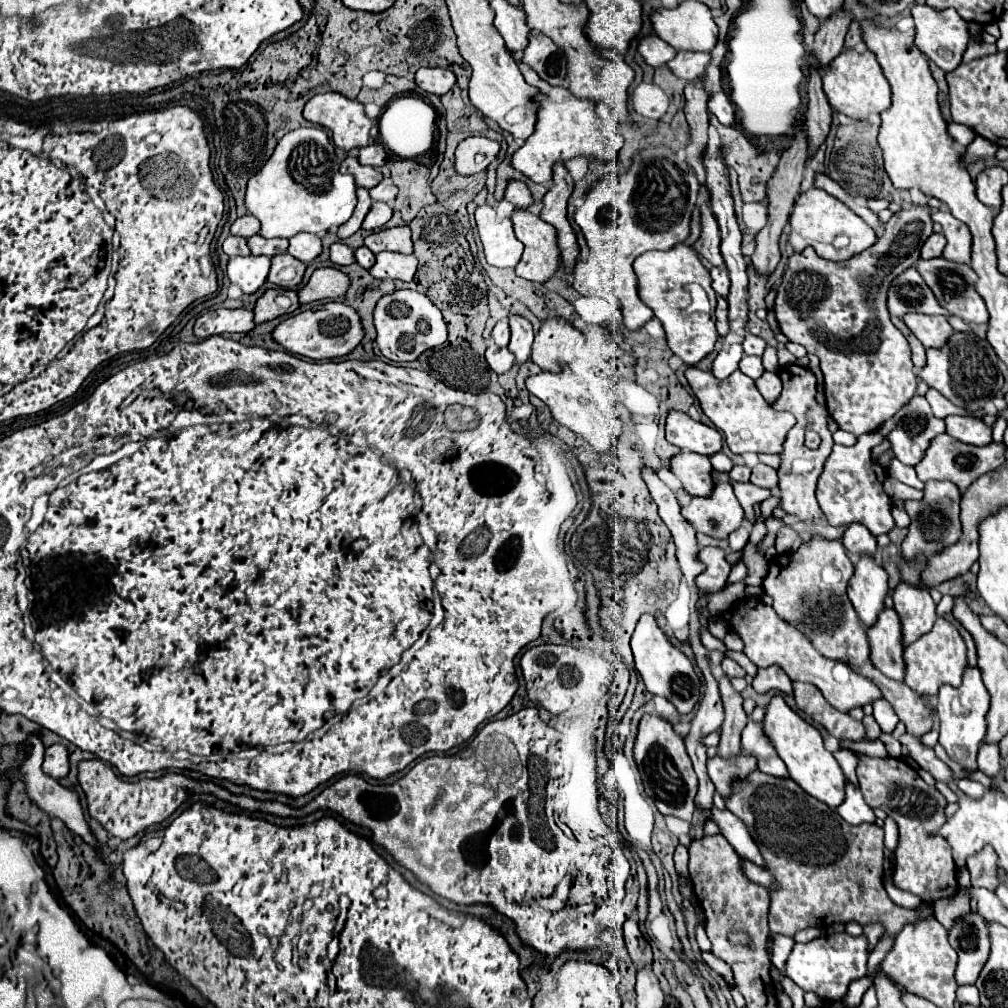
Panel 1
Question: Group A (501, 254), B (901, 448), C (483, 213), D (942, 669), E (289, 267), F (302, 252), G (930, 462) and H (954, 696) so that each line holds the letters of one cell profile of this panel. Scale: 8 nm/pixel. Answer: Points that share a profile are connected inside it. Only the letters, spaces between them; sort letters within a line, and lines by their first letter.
A C
B
D
E
F
G
H

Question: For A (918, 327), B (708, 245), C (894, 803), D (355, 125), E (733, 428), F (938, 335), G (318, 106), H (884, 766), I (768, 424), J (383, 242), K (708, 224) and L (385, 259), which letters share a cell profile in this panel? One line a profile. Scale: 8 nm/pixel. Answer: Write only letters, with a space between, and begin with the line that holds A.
A F
B K
C H
D G
E I
J
L

